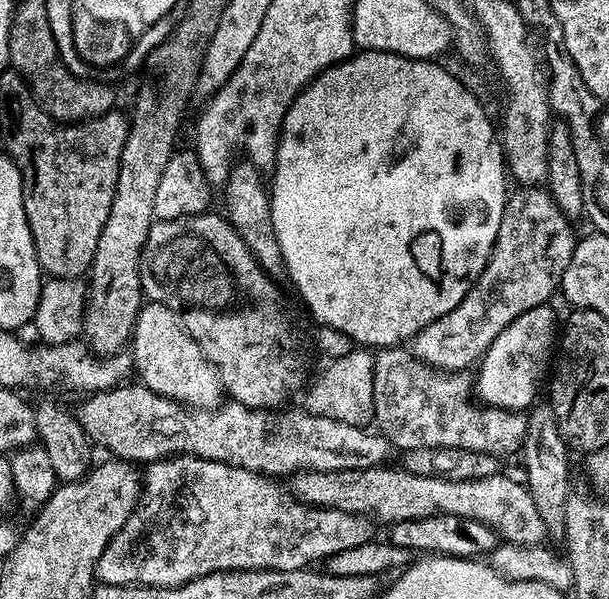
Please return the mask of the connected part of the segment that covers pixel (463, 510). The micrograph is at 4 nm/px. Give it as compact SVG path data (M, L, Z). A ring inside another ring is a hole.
M401 466L350 469L343 472L299 471L289 477L289 491L294 499L312 508L335 508L365 516L371 521L383 520L386 526L405 520L452 514L484 522L507 544L542 544L547 539L546 523L532 502L532 494L521 479L499 474L475 480L424 478L406 472Z

